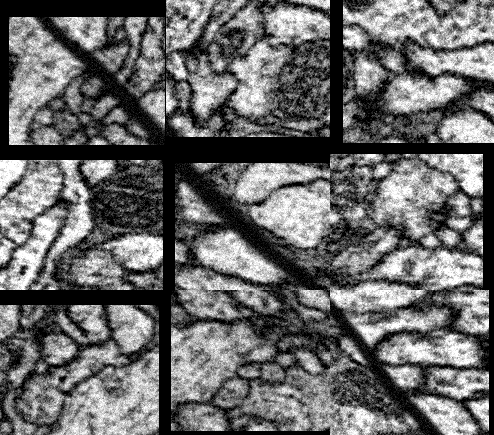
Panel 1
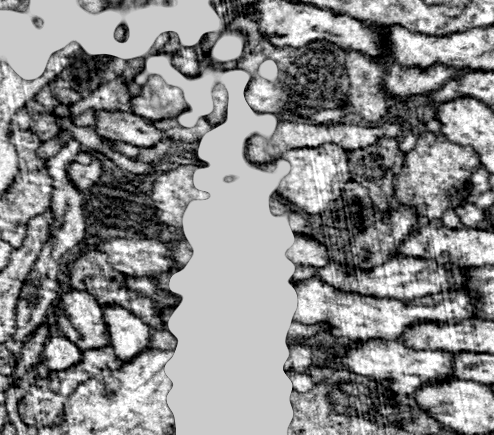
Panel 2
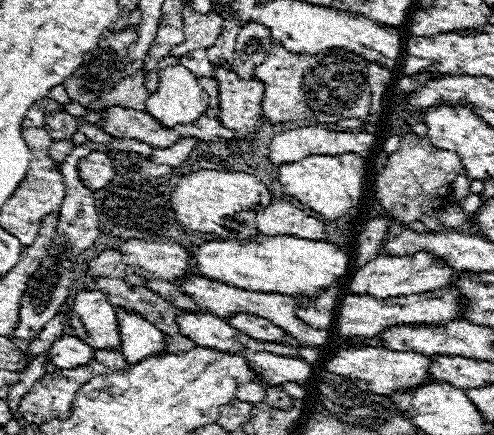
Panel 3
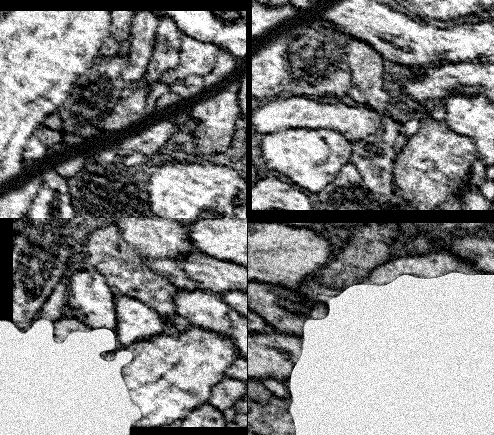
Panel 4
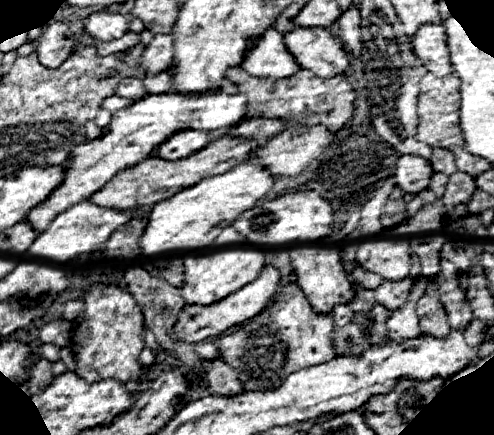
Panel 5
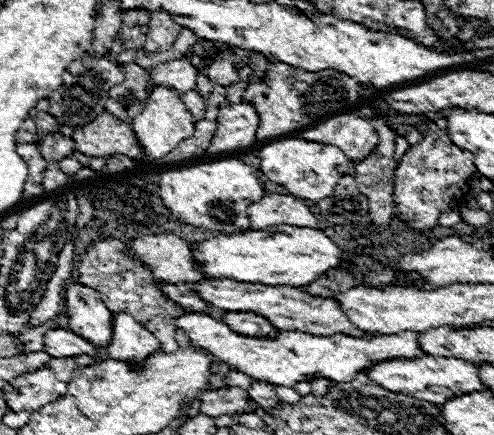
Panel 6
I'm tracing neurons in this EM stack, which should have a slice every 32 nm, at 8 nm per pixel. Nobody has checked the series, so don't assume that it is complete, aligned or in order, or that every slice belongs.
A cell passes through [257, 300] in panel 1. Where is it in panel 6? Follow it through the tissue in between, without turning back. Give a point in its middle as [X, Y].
[244, 322]

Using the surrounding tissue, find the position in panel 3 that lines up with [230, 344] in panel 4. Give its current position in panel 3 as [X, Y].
[241, 367]

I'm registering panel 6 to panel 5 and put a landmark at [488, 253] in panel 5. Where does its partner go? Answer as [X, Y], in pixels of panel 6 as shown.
[82, 48]

